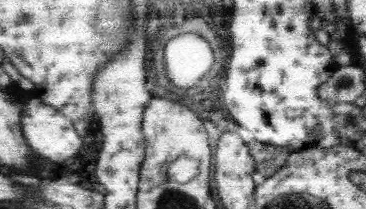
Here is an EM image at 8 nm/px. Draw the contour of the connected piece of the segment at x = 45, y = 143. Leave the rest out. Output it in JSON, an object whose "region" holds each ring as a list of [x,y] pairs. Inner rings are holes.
{"region":[[[37,93],[26,102],[25,112],[23,113],[23,128],[30,149],[43,160],[66,163],[68,159],[76,156],[78,149],[82,149],[83,138],[77,132],[70,118],[56,106],[48,105]]]}

